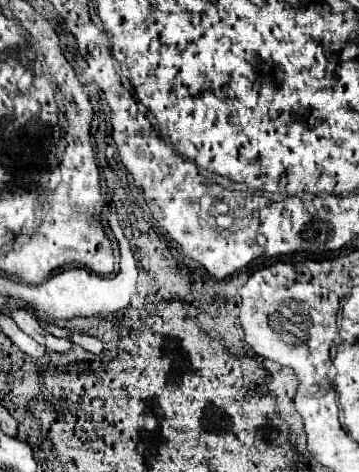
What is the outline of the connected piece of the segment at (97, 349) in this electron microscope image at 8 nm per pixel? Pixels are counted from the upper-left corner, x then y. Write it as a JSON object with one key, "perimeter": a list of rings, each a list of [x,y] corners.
{"perimeter":[[[68,332],[68,338],[76,344],[76,346],[82,346],[84,350],[92,352],[92,354],[100,354],[102,352],[102,342],[94,336],[88,336],[88,334],[80,334],[80,332]]]}

